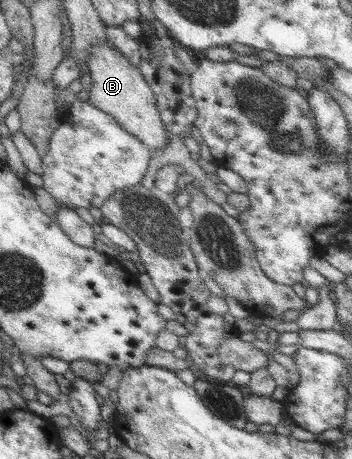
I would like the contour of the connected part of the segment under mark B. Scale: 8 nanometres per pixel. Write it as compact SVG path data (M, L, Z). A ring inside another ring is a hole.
M107 41L97 43L87 55L86 67L91 79L87 102L107 113L126 133L138 138L150 154L167 144L168 131L160 119L155 97L142 75Z

